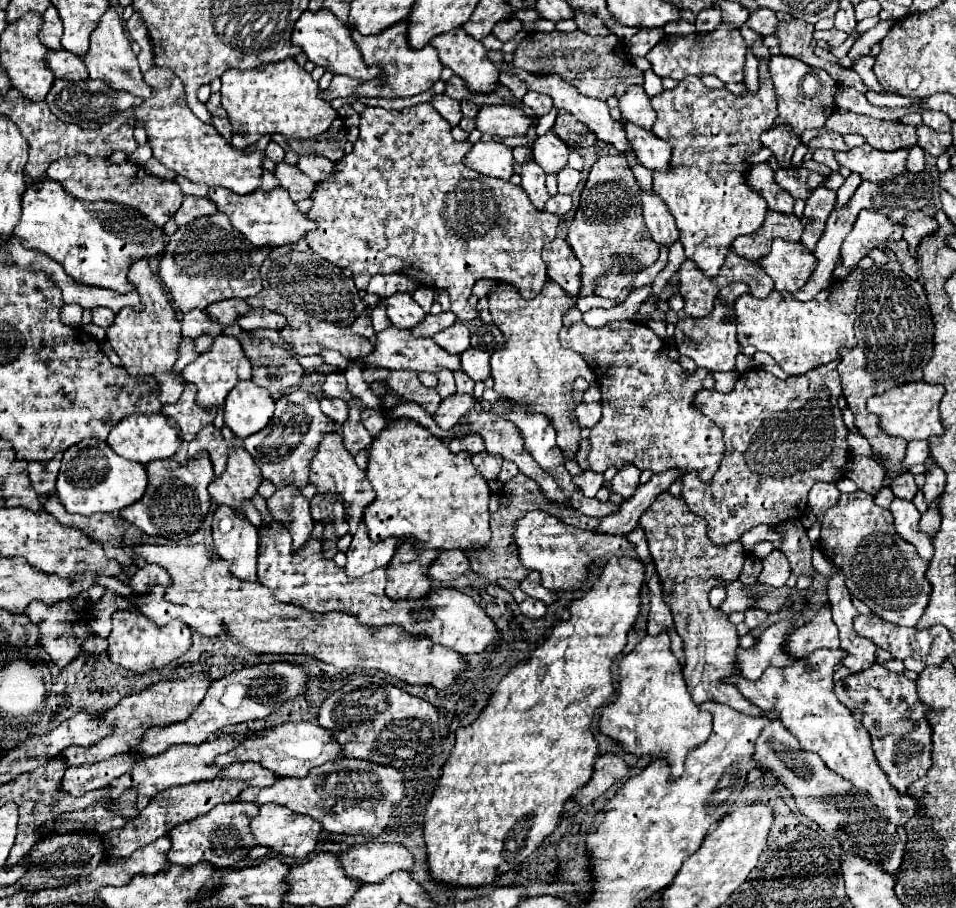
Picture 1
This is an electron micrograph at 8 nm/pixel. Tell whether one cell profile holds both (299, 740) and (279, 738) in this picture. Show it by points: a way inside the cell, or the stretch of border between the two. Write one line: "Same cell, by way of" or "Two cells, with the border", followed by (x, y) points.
Same cell, by way of (289, 736)

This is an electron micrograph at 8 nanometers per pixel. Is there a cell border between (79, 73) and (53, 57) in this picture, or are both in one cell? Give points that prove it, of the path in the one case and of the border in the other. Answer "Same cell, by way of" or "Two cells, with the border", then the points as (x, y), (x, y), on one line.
Same cell, by way of (67, 66)

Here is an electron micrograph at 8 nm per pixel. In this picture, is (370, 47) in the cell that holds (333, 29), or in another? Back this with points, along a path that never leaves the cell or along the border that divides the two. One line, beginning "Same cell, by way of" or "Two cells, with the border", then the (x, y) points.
Two cells, with the border (334, 74), (346, 75), (360, 82), (372, 81), (381, 74), (381, 68), (377, 64), (368, 66), (363, 61), (362, 53), (351, 37), (350, 27)

